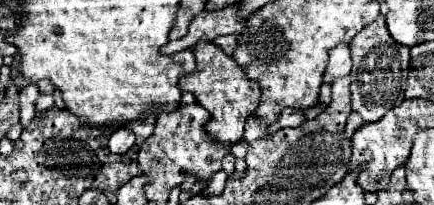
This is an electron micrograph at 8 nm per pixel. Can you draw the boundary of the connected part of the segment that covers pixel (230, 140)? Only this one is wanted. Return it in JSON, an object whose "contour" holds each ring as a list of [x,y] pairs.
{"contour":[[[199,41],[195,45],[193,53],[195,53],[197,67],[193,73],[181,77],[179,89],[193,93],[197,103],[209,111],[211,123],[207,123],[205,129],[211,135],[211,139],[221,145],[231,147],[241,141],[245,121],[255,113],[257,105],[261,103],[261,89],[259,89],[257,81],[249,81],[245,77],[245,71],[229,55],[225,55],[221,49],[217,49],[213,43]]]}

